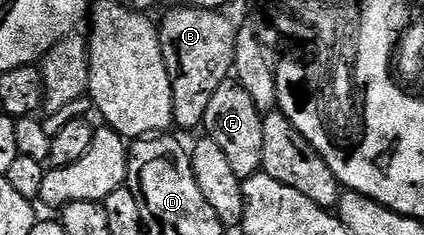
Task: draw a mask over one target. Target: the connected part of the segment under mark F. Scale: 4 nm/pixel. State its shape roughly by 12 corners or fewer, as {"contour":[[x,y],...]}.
{"contour":[[235,80],[210,96],[202,130],[234,176],[261,173],[264,115]]}

